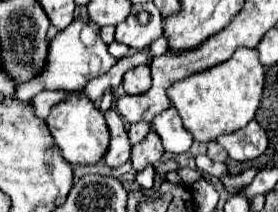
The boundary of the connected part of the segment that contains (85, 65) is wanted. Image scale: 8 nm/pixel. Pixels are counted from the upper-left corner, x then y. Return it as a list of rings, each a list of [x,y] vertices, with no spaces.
[[[72,20],[72,24],[58,32],[48,42],[48,56],[44,62],[42,72],[32,76],[28,82],[18,86],[16,98],[18,100],[32,100],[42,90],[82,90],[88,80],[98,78],[106,74],[116,60],[108,54],[108,46],[100,38],[100,26],[98,24],[86,24],[82,20]]]

